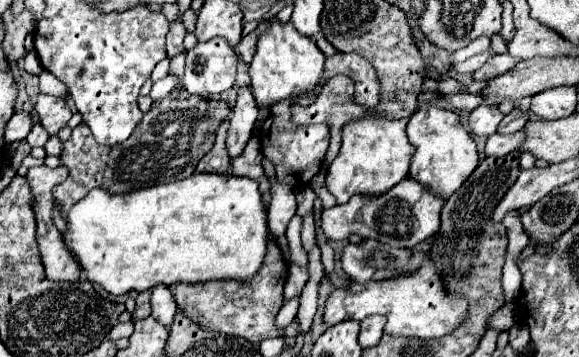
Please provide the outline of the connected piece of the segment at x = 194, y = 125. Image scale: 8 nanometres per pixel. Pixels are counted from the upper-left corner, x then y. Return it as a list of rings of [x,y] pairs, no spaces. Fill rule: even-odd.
[[[165,96],[161,100],[153,100],[151,110],[143,116],[133,134],[115,146],[103,146],[93,142],[93,134],[85,122],[73,128],[71,138],[65,142],[61,162],[69,168],[69,178],[53,188],[53,198],[63,208],[63,216],[67,216],[69,208],[81,200],[93,188],[105,188],[109,192],[121,194],[131,192],[155,184],[185,180],[195,172],[199,160],[211,150],[211,146],[203,146],[211,134],[215,134],[221,120],[229,118],[229,102],[213,100],[203,96],[189,96],[177,100],[173,96]]]

